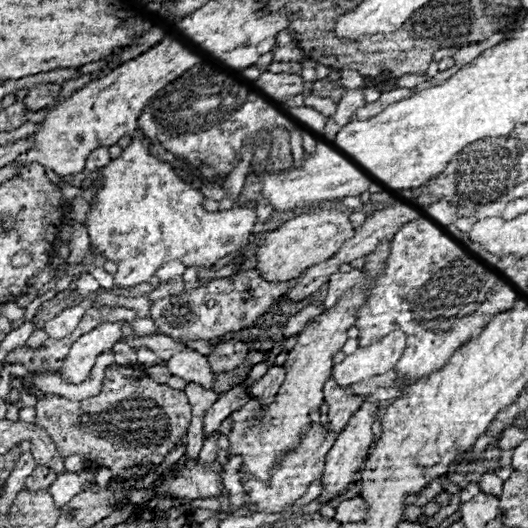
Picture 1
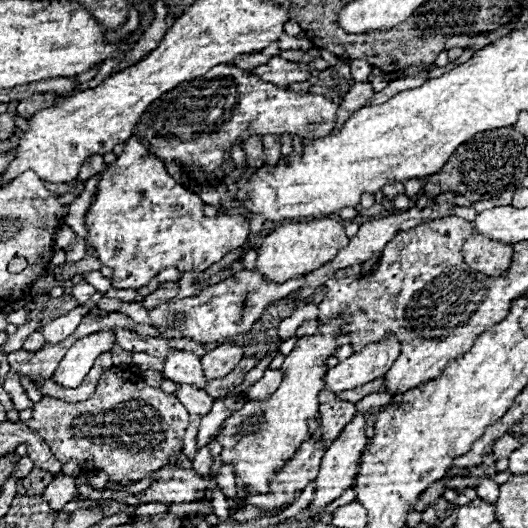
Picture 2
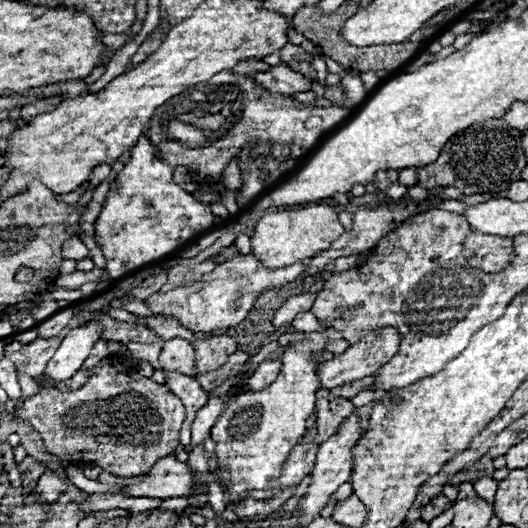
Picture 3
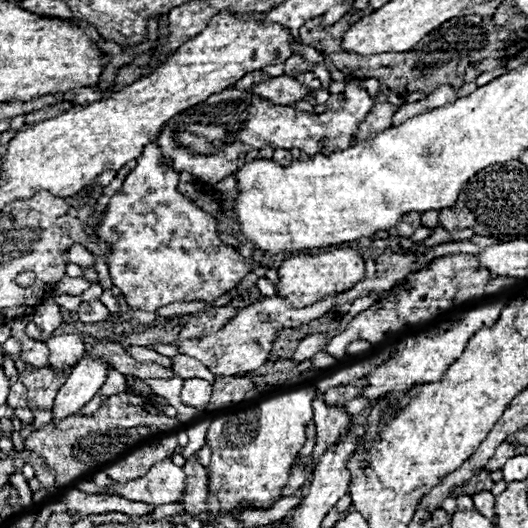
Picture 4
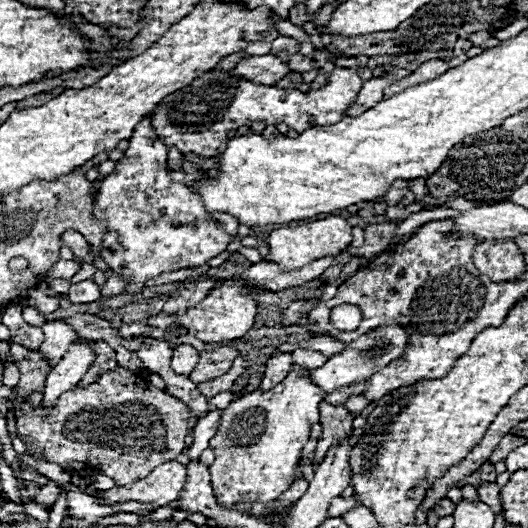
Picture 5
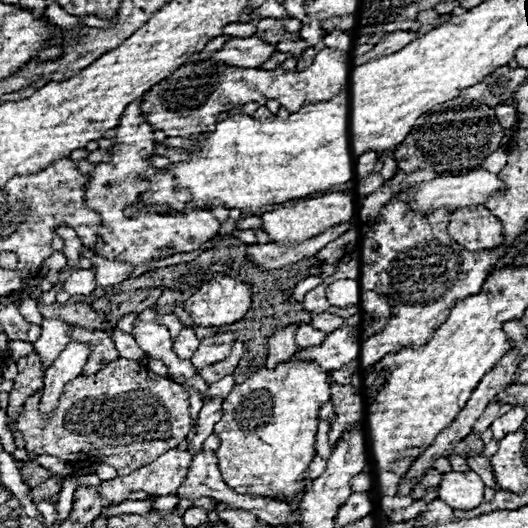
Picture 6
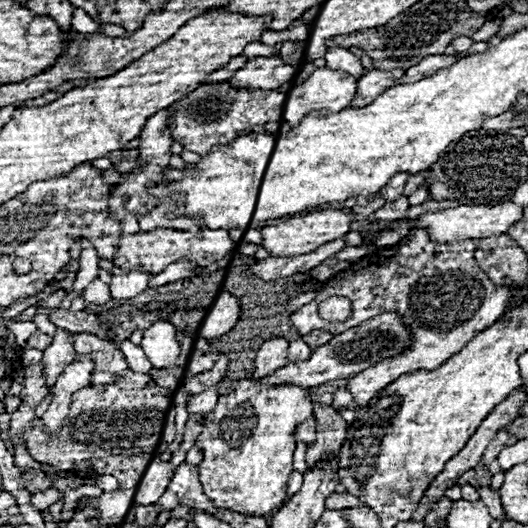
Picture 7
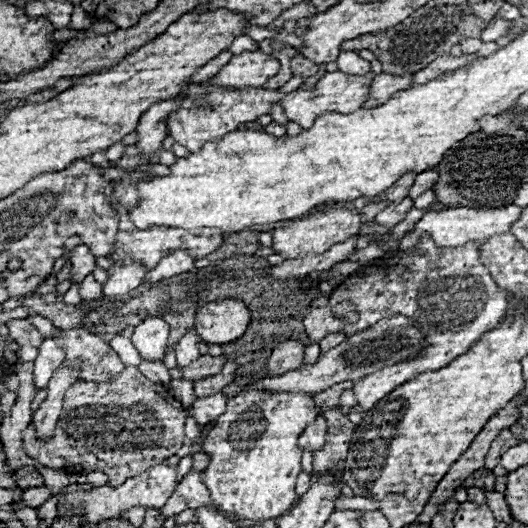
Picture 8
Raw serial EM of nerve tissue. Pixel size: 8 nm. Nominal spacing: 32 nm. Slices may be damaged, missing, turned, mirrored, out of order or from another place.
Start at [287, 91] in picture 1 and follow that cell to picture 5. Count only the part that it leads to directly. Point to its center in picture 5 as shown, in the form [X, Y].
[265, 70]

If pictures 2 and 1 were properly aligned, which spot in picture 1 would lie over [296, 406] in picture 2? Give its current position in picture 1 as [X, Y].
[301, 400]

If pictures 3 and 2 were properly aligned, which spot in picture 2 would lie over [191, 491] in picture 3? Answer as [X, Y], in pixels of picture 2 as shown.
[194, 495]

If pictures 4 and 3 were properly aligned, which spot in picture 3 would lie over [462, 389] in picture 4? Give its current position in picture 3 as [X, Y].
[464, 381]

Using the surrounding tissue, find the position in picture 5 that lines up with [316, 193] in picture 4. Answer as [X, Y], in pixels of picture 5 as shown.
[304, 168]

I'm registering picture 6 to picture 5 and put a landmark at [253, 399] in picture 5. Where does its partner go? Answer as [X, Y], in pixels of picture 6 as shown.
[258, 382]

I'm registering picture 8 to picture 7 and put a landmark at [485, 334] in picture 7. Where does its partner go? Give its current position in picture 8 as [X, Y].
[489, 335]

